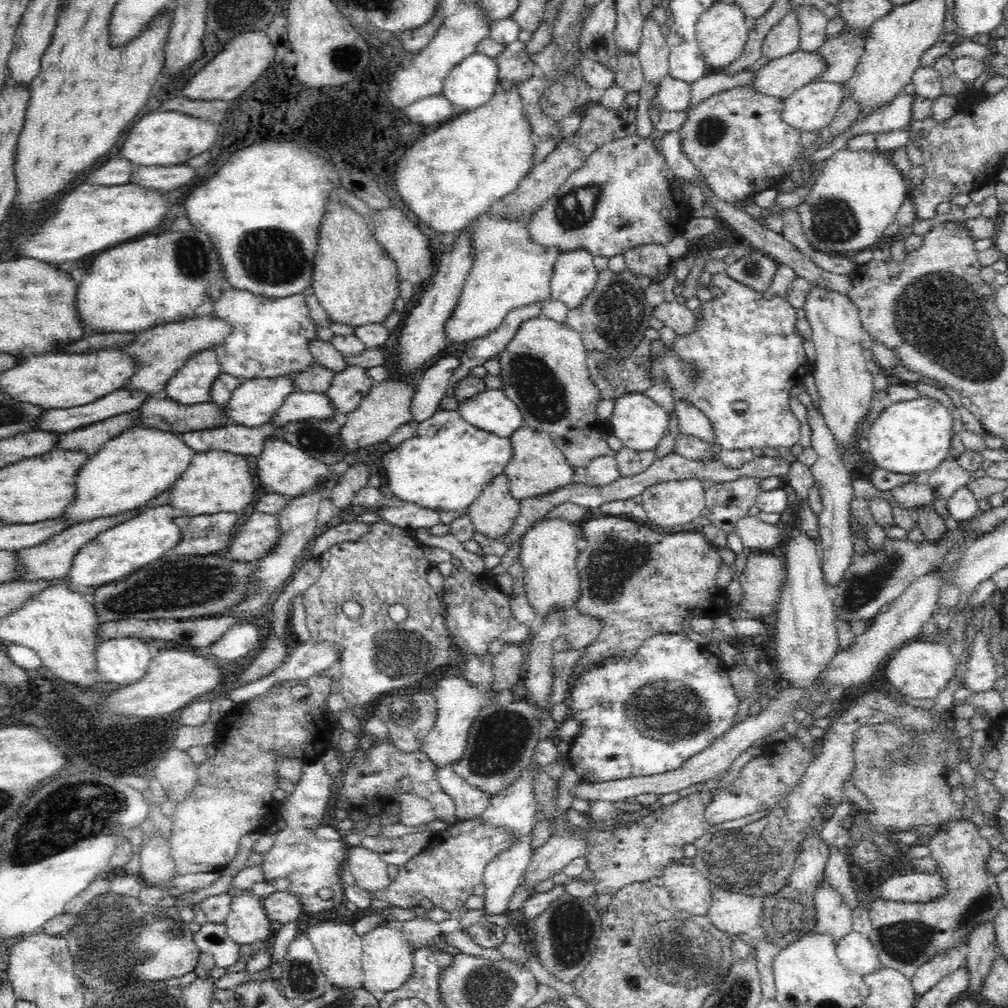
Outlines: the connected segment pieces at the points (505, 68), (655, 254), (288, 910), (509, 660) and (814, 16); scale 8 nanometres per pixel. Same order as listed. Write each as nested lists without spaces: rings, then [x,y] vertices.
[[[516,39],[505,45],[504,50],[495,58],[501,80],[517,83],[532,76],[535,62],[525,53],[524,47],[525,43]]]
[[[644,244],[624,252],[626,267],[636,276],[658,281],[668,274],[672,262],[670,254],[662,244]]]
[[[275,891],[262,899],[266,915],[271,921],[276,920],[276,922],[284,925],[288,922],[300,920],[302,903],[293,892]]]
[[[504,643],[502,651],[495,655],[492,666],[493,690],[512,690],[522,680],[522,664],[526,656],[519,644]]]
[[[808,4],[798,7],[800,36],[799,48],[806,52],[817,52],[818,47],[829,37],[826,34],[827,22],[824,13]]]

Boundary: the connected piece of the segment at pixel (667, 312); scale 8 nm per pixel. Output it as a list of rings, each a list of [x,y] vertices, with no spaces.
[[[675,299],[671,302],[661,302],[652,309],[651,313],[658,320],[661,320],[664,325],[672,328],[676,335],[687,335],[695,331],[697,313]]]

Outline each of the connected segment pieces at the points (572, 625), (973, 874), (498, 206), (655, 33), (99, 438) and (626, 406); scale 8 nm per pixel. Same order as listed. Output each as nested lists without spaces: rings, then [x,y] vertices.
[[[580,613],[572,620],[563,622],[561,636],[568,642],[570,650],[586,648],[591,642],[596,640],[602,625],[602,622],[597,618]]]
[[[969,820],[948,821],[940,830],[932,832],[929,839],[924,842],[930,849],[930,856],[936,860],[937,873],[945,880],[945,893],[932,902],[894,902],[882,899],[871,899],[869,918],[872,930],[868,937],[877,950],[878,959],[885,968],[892,968],[911,979],[914,974],[938,954],[954,946],[963,946],[968,940],[968,934],[986,920],[994,921],[996,915],[1004,908],[1002,897],[996,884],[996,875],[986,871],[986,860],[991,847],[978,832],[978,826]]]
[[[504,199],[494,202],[489,211],[482,214],[474,224],[457,233],[440,236],[444,251],[453,250],[461,235],[472,235],[474,258],[472,268],[464,280],[464,288],[457,298],[456,306],[444,325],[444,334],[450,343],[468,343],[490,332],[494,332],[505,319],[506,314],[532,303],[550,300],[550,280],[554,266],[562,251],[543,248],[530,239],[527,223],[506,219]]]
[[[651,17],[644,20],[640,44],[637,50],[643,68],[644,84],[660,86],[662,78],[669,74],[669,46],[665,39],[666,28]]]
[[[134,410],[101,420],[78,430],[61,433],[57,440],[57,448],[93,455],[102,448],[105,442],[134,427],[138,417],[137,410]]]
[[[644,393],[619,396],[609,416],[612,432],[626,448],[655,450],[669,426],[669,415]]]

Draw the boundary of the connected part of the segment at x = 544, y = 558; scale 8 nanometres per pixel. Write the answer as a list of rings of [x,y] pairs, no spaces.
[[[542,517],[521,536],[519,561],[524,567],[526,595],[536,616],[543,618],[552,611],[563,612],[576,606],[580,577],[577,569],[576,540],[580,537],[578,524],[560,517]]]

